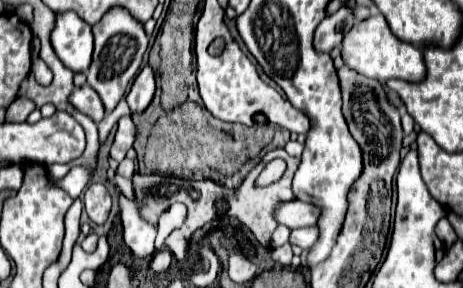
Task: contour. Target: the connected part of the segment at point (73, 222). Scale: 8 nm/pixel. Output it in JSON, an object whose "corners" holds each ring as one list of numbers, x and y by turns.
{"corners":[[76,198,74,204,70,206,68,214,66,214,64,246,68,246,68,248,72,248,74,242,78,240,78,234,80,234,80,212,82,212,82,202,80,202,80,198]]}

